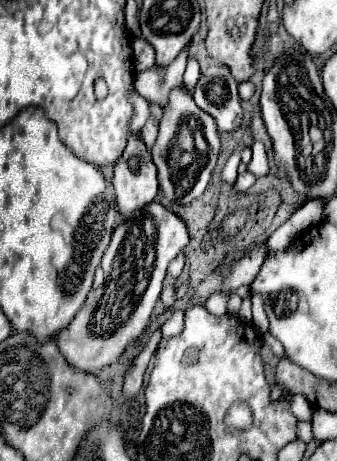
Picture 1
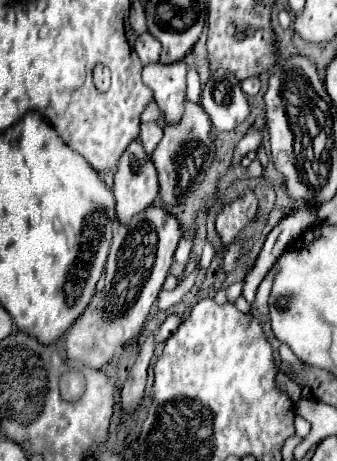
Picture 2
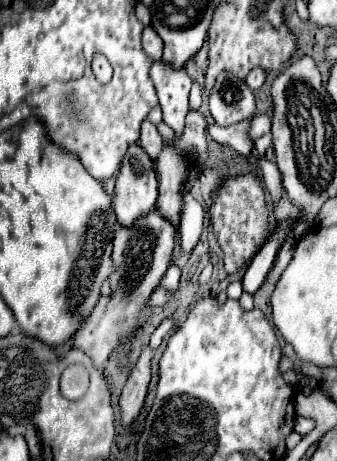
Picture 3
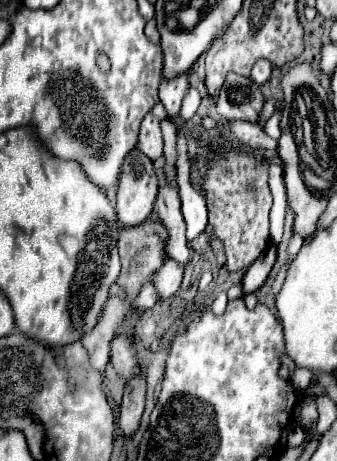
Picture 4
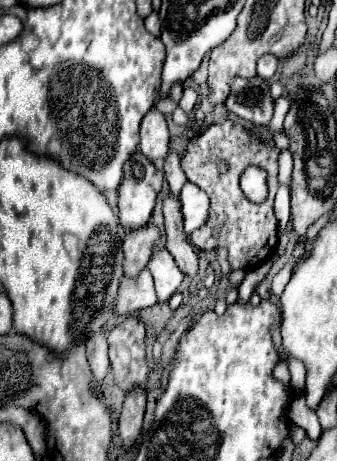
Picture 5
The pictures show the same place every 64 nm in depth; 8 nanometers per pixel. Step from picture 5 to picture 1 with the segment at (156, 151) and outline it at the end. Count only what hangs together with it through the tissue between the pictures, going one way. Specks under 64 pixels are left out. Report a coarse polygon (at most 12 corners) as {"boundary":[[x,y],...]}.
{"boundary":[[150,116],[140,130],[140,138],[152,148],[158,136],[158,122]]}

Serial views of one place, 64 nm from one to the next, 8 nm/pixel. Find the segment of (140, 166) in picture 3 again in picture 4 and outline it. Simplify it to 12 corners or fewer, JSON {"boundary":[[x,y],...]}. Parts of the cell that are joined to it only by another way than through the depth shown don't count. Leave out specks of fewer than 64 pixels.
{"boundary":[[138,148],[124,158],[116,212],[122,226],[152,214],[158,178]]}

